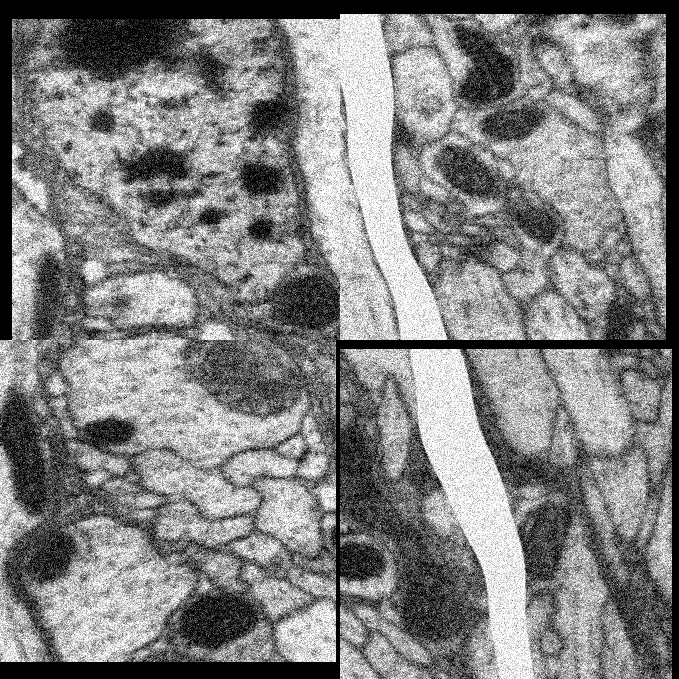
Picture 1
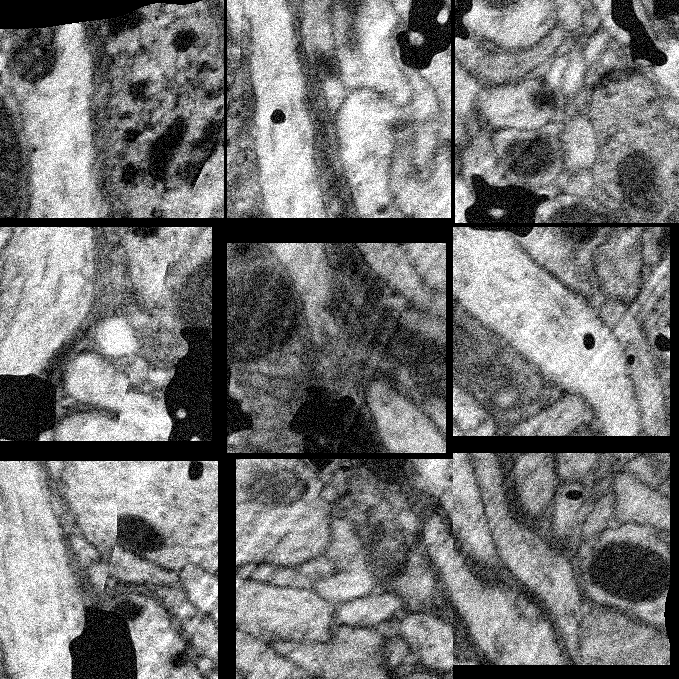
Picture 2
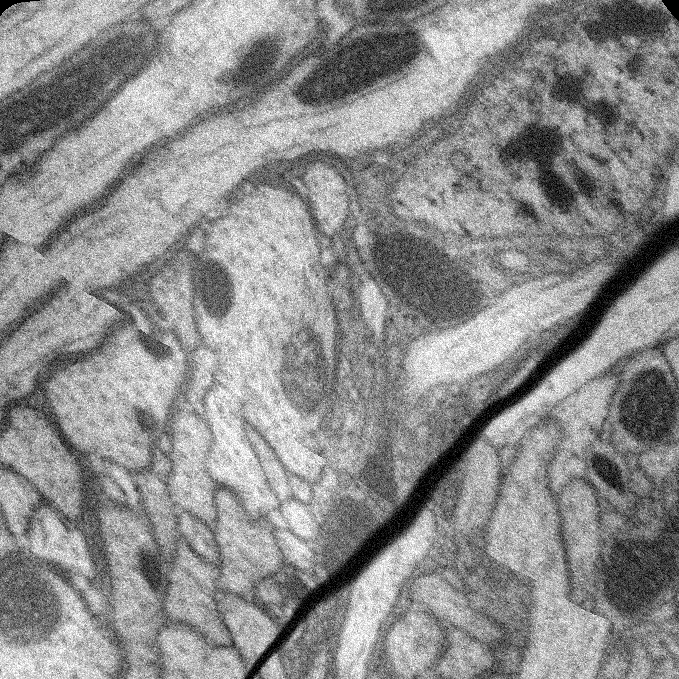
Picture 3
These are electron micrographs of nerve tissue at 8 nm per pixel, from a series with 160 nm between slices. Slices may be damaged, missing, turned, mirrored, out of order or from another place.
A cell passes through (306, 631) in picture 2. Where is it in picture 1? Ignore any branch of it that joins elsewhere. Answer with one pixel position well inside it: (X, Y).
(164, 473)

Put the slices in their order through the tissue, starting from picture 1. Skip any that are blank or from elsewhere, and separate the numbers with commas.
1, 3, 2

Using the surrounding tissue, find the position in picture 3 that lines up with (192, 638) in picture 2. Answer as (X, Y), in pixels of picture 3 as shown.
(186, 436)

